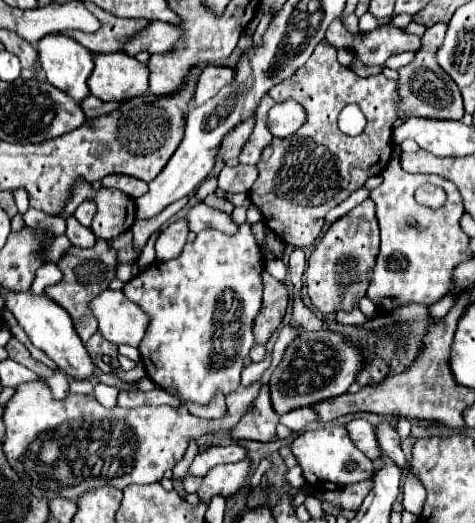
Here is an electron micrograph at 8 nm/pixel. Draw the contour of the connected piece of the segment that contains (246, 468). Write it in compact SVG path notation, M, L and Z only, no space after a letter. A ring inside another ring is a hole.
M250 458L236 462L236 464L216 466L214 470L210 470L210 474L206 474L202 478L202 486L198 488L198 496L202 500L206 500L206 504L210 504L210 500L214 496L228 498L232 494L238 494L246 486L250 470L252 470Z

